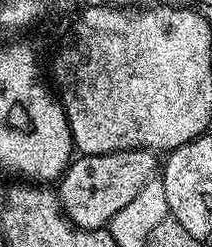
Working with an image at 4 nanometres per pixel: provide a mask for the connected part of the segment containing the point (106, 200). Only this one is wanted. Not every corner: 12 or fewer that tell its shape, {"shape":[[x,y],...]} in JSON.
{"shape":[[155,151],[84,154],[56,186],[77,229],[101,230],[156,177]]}

